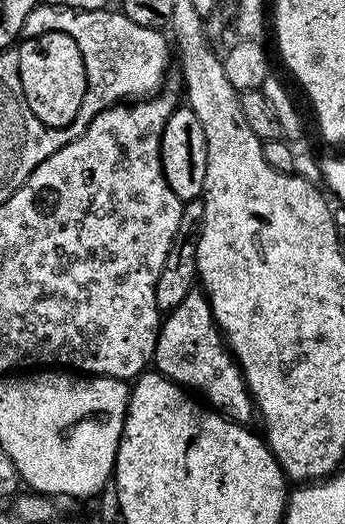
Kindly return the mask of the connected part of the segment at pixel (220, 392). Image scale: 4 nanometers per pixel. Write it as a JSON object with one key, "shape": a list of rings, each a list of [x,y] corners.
{"shape":[[[201,290],[190,291],[188,297],[161,320],[152,367],[173,383],[197,393],[213,410],[233,423],[246,425],[251,422],[250,418],[255,418],[256,408],[246,390],[242,369],[230,354],[230,348],[214,322],[210,303]]]}

